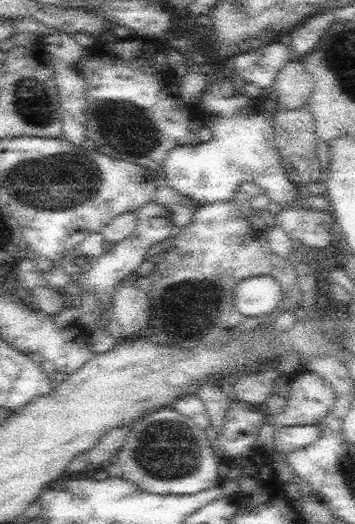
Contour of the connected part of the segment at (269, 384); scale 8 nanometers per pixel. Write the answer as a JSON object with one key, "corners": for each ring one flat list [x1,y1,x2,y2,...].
{"corners":[[277,368,259,372,251,372,245,376,232,378,233,393,237,399,253,406,263,407,269,397,273,395,273,383,282,375]]}

